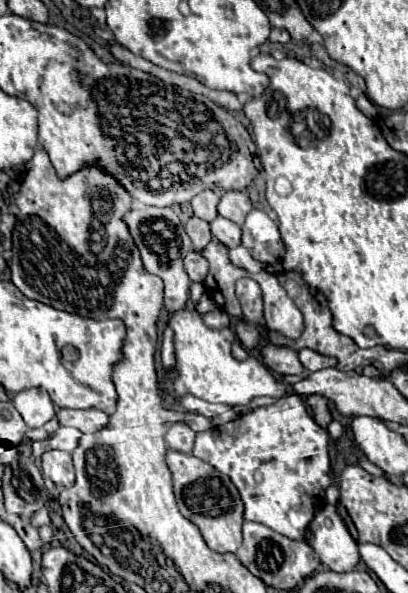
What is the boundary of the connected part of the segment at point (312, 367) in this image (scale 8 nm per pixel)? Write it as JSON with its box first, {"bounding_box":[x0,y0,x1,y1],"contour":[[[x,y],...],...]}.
{"bounding_box":[298,348,338,372],"contour":[[[304,348],[298,352],[300,354],[300,362],[306,370],[310,372],[316,372],[316,370],[322,370],[322,368],[330,368],[330,366],[336,366],[338,360],[336,358],[328,358],[328,356],[322,356],[310,348]]]}

